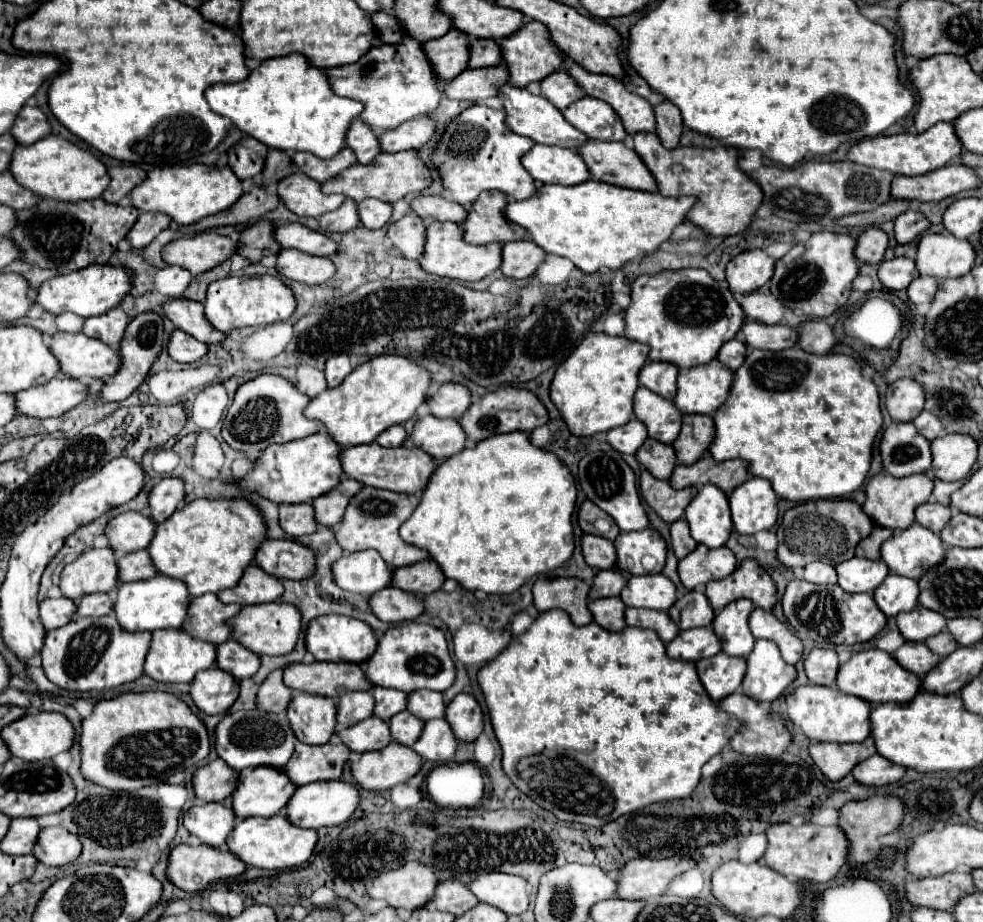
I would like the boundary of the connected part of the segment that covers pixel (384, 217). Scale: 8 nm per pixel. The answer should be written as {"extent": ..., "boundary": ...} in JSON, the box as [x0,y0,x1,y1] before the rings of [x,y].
{"extent":[357,199,393,229],"boundary":[[[363,199],[357,205],[357,209],[359,209],[361,223],[365,227],[369,227],[369,229],[383,227],[391,219],[391,213],[393,213],[393,205],[391,203],[377,201],[377,199]]]}

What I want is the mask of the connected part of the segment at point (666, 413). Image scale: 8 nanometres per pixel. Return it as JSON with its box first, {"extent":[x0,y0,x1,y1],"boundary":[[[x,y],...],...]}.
{"extent":[633,387,681,443],"boundary":[[[639,387],[635,393],[633,413],[645,423],[647,435],[661,443],[671,443],[681,429],[681,413],[677,413],[673,401],[649,393],[649,389]]]}

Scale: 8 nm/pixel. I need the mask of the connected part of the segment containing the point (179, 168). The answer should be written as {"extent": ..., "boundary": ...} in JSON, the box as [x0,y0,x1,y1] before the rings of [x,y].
{"extent":[131,163,243,225],"boundary":[[[203,163],[173,165],[149,171],[149,177],[131,193],[131,205],[139,211],[167,213],[179,225],[191,225],[203,217],[229,209],[243,193],[243,181],[231,171],[229,165],[213,167]]]}

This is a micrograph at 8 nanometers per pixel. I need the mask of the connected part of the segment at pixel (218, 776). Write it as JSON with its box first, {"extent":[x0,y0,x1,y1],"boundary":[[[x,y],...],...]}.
{"extent":[193,759,237,803],"boundary":[[[215,759],[205,767],[199,767],[193,773],[193,791],[195,797],[203,803],[225,801],[237,785],[237,771],[229,769],[225,761]]]}

